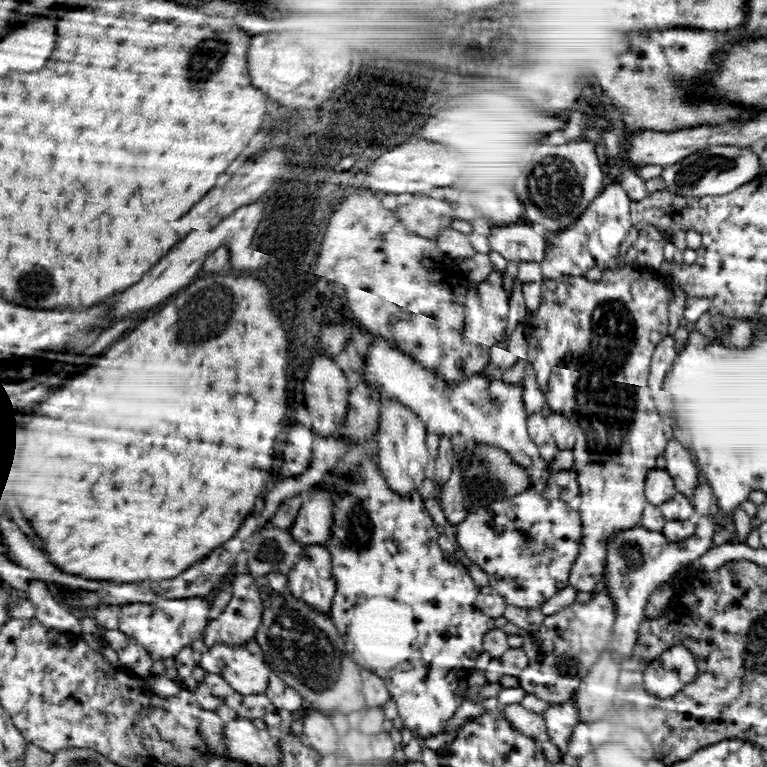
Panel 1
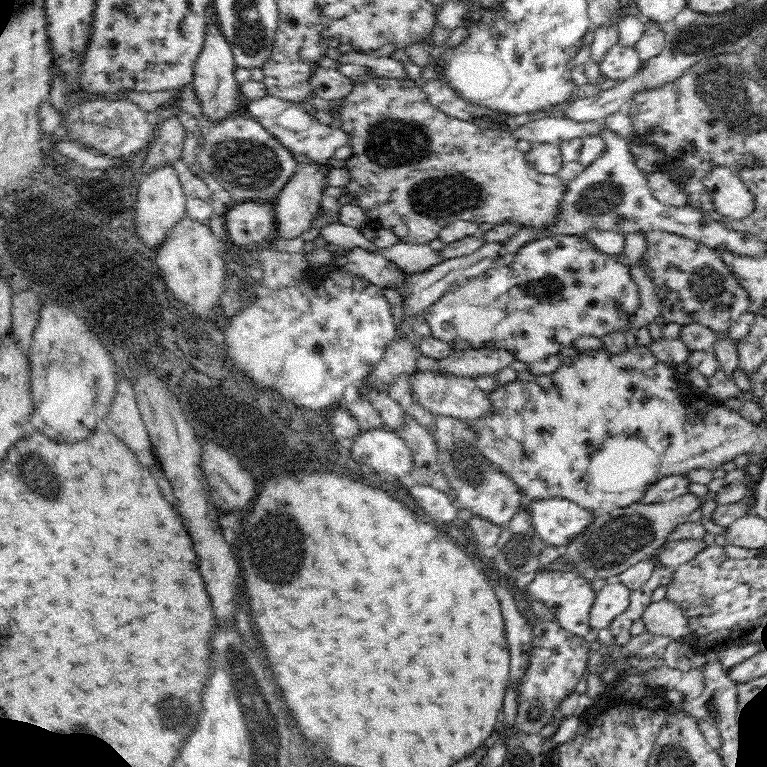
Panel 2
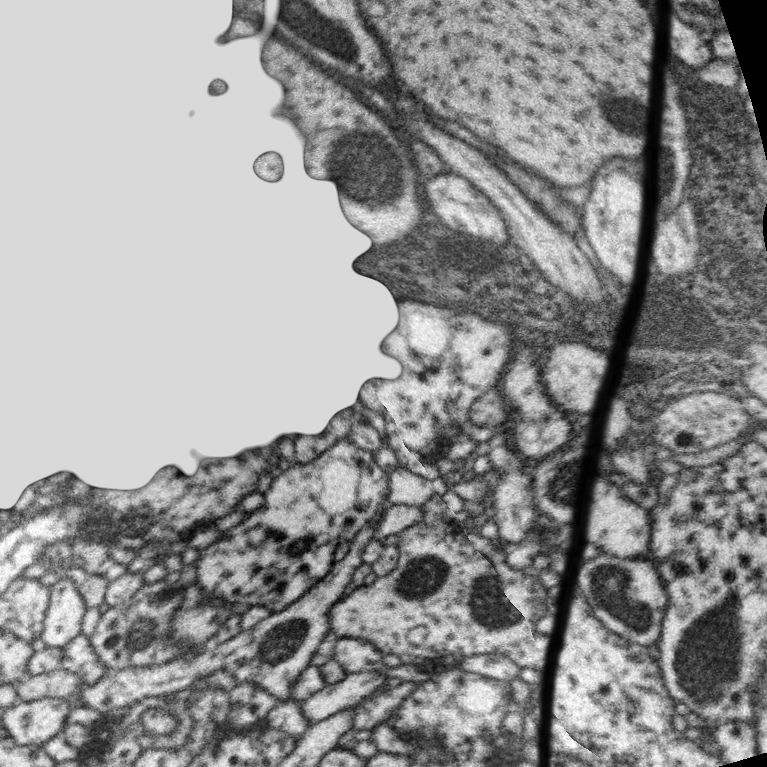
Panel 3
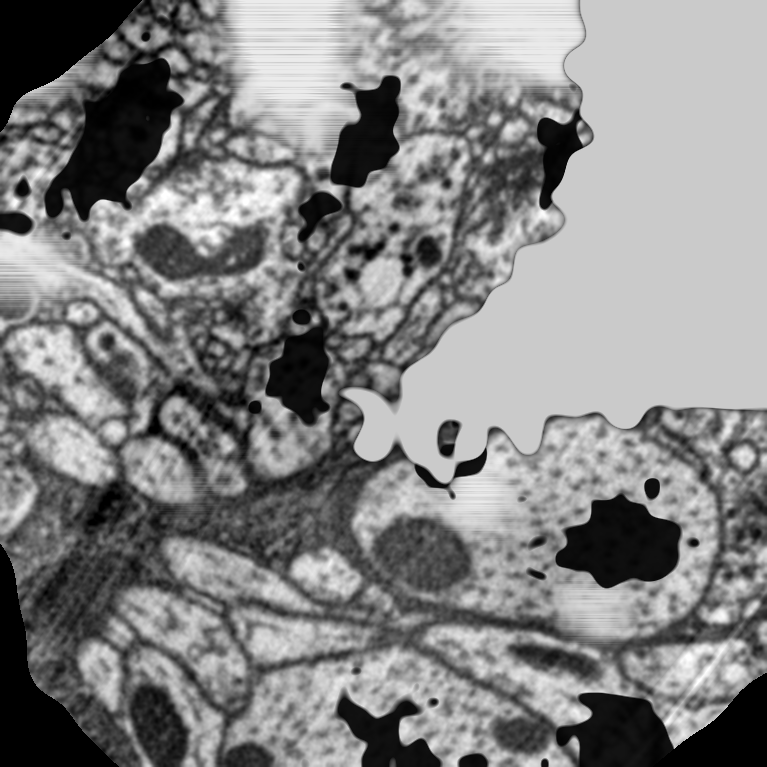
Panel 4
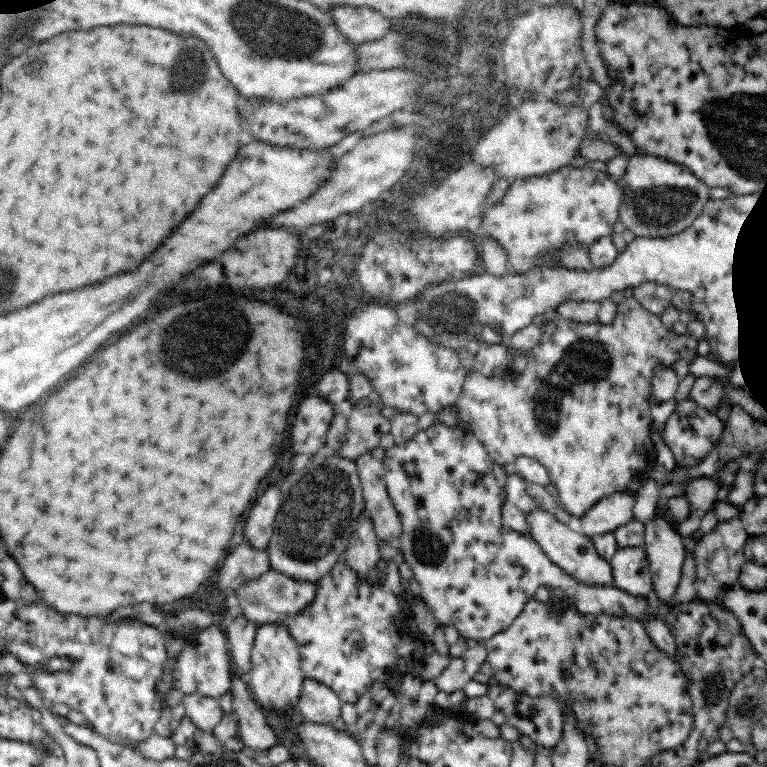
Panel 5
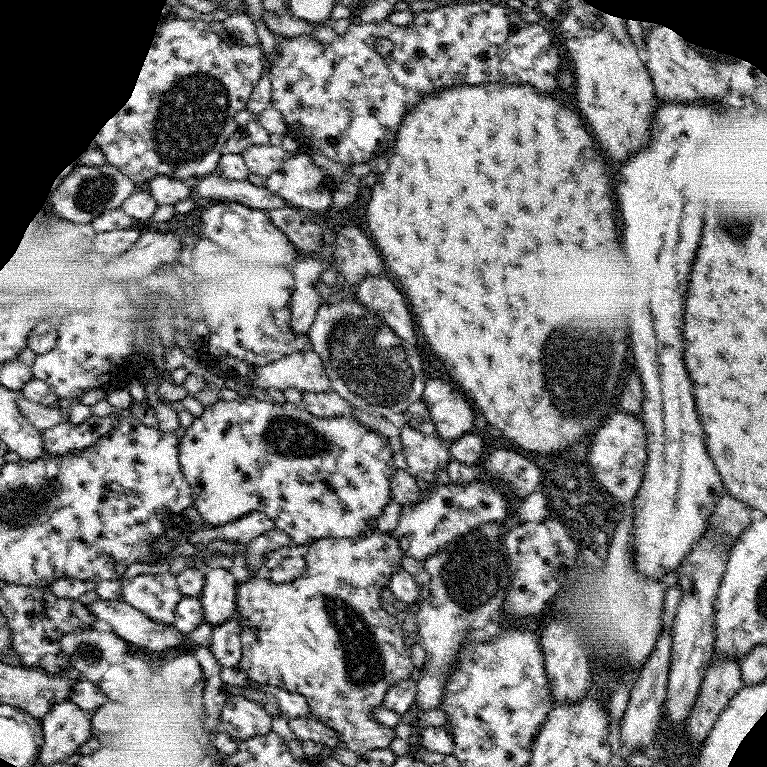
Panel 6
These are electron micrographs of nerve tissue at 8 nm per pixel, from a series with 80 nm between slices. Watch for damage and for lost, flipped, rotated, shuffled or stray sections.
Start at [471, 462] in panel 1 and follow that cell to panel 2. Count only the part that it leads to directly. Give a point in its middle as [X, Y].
[472, 361]

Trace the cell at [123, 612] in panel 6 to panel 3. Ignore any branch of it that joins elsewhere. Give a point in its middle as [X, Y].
[338, 697]

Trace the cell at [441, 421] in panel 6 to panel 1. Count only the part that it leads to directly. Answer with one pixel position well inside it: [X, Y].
[325, 399]

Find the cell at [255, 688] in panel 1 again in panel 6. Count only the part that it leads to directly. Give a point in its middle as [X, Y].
[263, 159]

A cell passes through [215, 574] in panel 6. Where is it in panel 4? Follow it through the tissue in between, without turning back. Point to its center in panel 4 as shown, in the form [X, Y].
[256, 148]

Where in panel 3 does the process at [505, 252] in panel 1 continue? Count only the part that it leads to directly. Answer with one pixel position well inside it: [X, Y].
[514, 511]

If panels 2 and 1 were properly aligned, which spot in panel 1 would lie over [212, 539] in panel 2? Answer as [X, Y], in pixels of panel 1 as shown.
[209, 240]

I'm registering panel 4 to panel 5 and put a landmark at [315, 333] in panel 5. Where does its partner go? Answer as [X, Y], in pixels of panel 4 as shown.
[325, 480]

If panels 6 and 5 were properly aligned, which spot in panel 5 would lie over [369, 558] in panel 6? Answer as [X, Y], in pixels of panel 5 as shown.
[487, 410]

